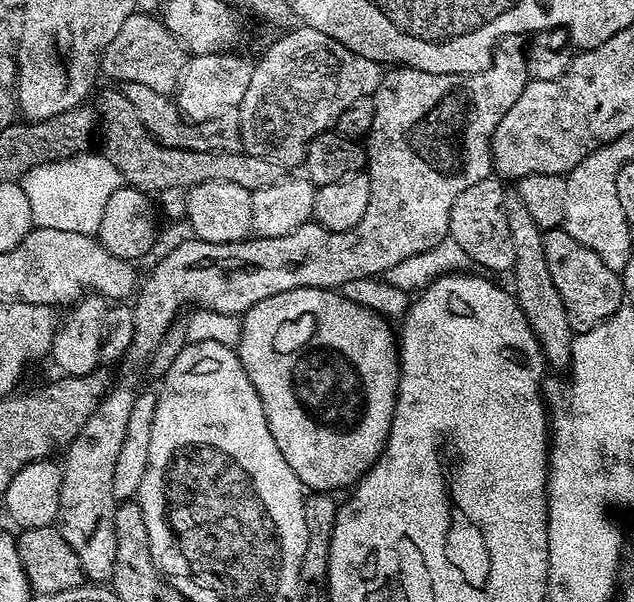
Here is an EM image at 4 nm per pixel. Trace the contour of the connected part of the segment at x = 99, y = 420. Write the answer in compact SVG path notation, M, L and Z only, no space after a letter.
M507 35L497 43L490 65L473 75L426 73L403 65L393 66L383 72L380 87L374 94L374 125L366 136L366 174L370 181L370 205L366 205L366 213L362 213L362 221L358 221L354 229L331 231L315 221L309 221L282 237L269 239L249 237L238 243L211 243L188 237L185 243L166 252L145 279L143 276L134 295L136 303L131 304L134 313L134 339L118 361L120 375L118 371L112 390L100 402L98 409L90 413L90 421L82 425L82 433L78 433L78 437L74 437L74 441L68 444L63 452L64 461L62 460L60 468L60 504L56 510L55 522L62 537L66 537L70 549L78 553L78 561L82 561L82 569L89 580L108 581L112 578L116 556L114 513L118 506L114 495L114 465L117 464L118 453L122 453L122 441L126 441L130 413L141 390L140 374L146 371L153 353L160 347L160 342L168 338L170 325L177 322L179 315L176 314L187 303L193 303L191 306L196 309L243 316L258 301L266 301L266 297L274 297L290 289L339 289L346 281L383 276L394 269L398 261L406 261L406 257L414 257L414 253L434 249L438 241L449 238L450 209L454 209L454 201L458 201L458 196L465 189L470 189L470 185L478 185L478 181L493 174L494 129L498 129L498 121L502 121L502 117L510 113L514 101L522 97L522 89L530 81L526 69L527 52L525 36Z

